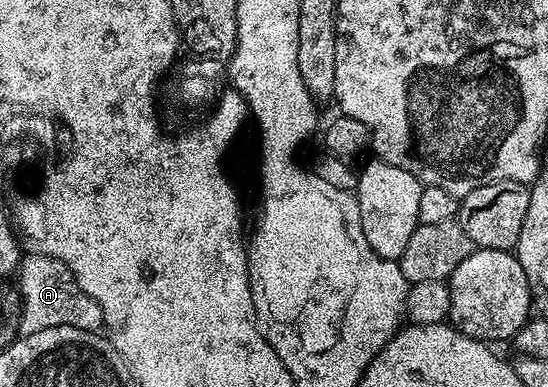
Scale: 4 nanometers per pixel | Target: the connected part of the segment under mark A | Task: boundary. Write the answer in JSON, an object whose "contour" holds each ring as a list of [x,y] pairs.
{"contour":[[[29,253],[18,267],[20,291],[20,334],[42,332],[46,328],[73,326],[79,330],[99,331],[104,326],[102,308],[74,280],[62,260],[45,254]]]}

